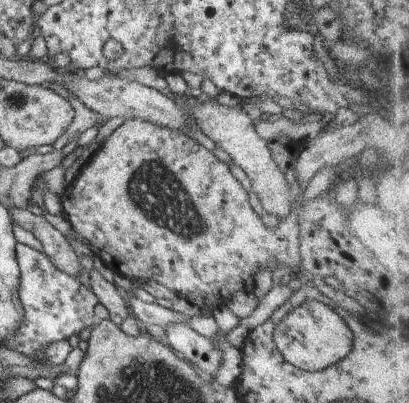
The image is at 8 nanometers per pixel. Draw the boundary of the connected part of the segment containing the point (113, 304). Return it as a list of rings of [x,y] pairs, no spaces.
[[[92,267],[86,270],[88,273],[88,287],[97,298],[98,304],[108,310],[109,319],[118,326],[124,318],[130,315],[127,301],[121,288],[117,283],[108,283],[95,269]]]

